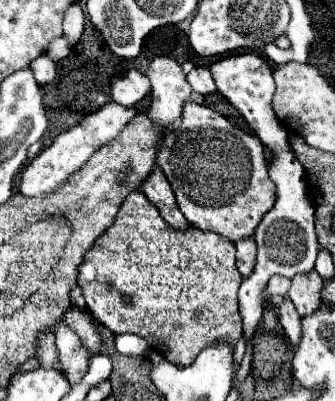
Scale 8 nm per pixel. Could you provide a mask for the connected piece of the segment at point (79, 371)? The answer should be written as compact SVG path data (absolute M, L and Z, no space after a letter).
M59 322L55 328L55 348L65 378L69 380L69 384L79 384L89 370L91 352L83 346L81 338L75 336L75 332L71 330L71 326L67 326L67 322Z

